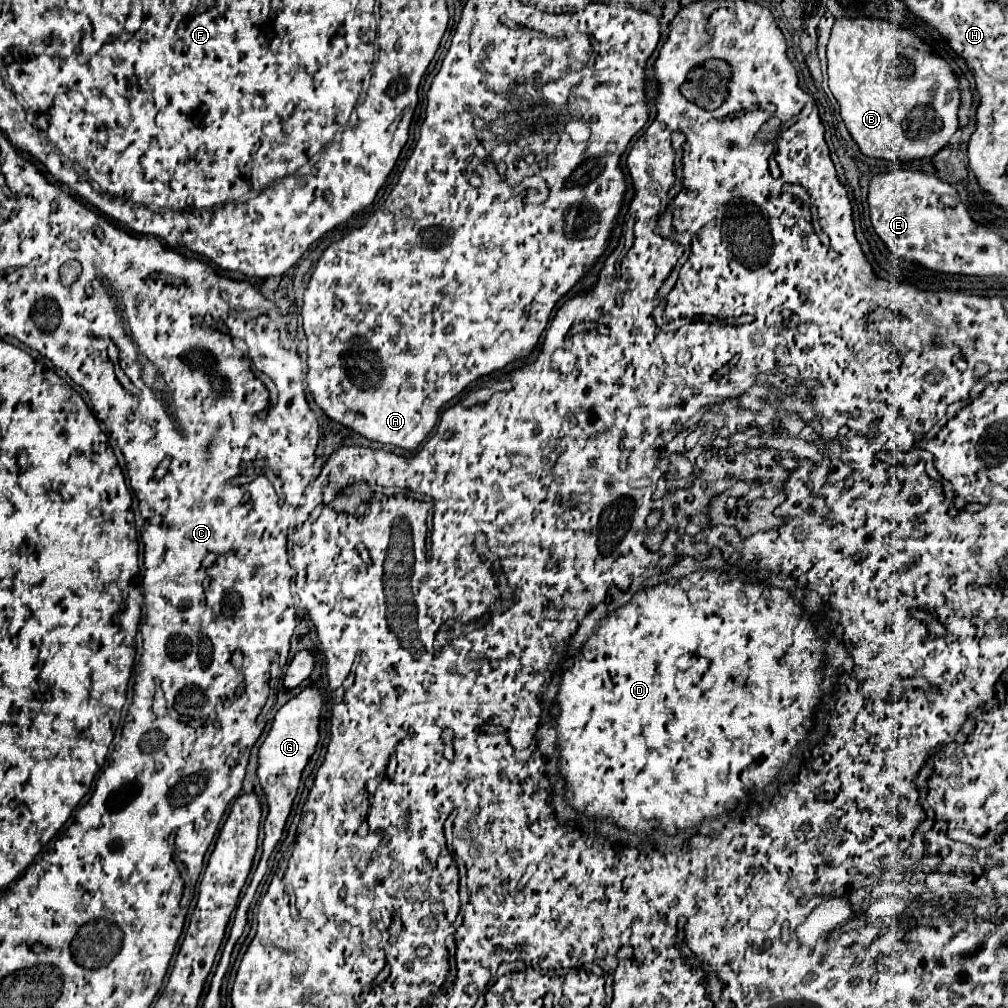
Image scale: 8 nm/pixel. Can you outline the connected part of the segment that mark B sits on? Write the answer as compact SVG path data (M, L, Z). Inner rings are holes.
M838 19L832 27L828 43L828 83L840 105L840 117L868 157L892 163L934 157L942 151L958 129L958 81L950 65L934 55L932 47L922 43L912 31L896 27L888 21L872 19Z

